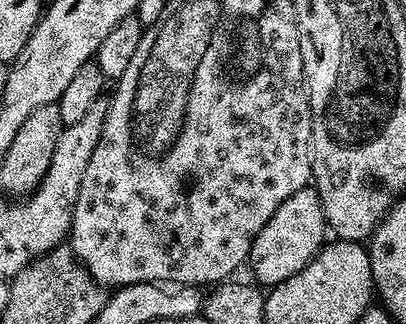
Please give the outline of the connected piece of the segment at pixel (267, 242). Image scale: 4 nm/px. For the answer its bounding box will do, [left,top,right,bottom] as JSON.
[247,187,326,286]

